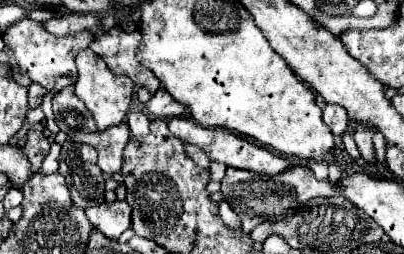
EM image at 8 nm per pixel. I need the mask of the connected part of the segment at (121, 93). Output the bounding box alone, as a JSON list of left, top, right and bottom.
[75,50,133,132]

